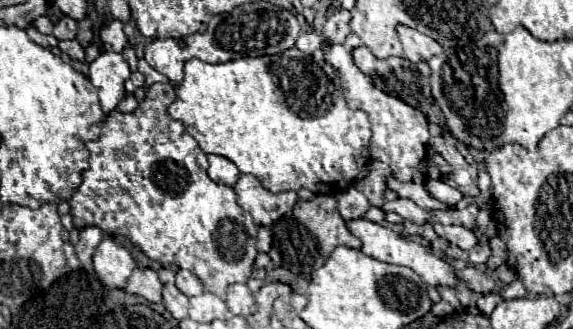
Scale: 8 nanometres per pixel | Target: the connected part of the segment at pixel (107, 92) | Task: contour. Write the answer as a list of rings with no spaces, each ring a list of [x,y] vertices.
[[[101,52],[89,64],[89,80],[99,94],[99,102],[105,114],[117,108],[119,100],[125,96],[125,80],[131,70],[125,58],[117,52]]]

